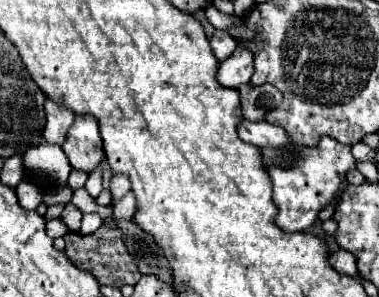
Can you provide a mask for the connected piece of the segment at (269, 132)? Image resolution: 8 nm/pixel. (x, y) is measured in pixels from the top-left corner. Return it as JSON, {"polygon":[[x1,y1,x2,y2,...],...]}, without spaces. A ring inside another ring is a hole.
{"polygon":[[242,120,238,124,238,138,242,138,244,142,250,142,258,148,266,148,266,146,284,146,286,142,290,142,290,138,286,136,286,132,274,124,268,122,250,122,250,120]]}

